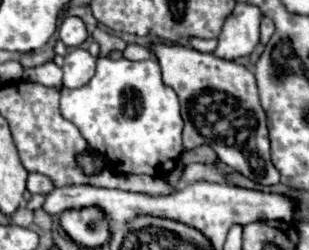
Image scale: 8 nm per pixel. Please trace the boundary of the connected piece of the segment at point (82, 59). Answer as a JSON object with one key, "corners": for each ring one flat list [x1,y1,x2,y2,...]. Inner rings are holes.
{"corners":[[76,48,64,58,64,86,66,88,80,88,90,82,92,74,96,72,96,58,84,50]]}

